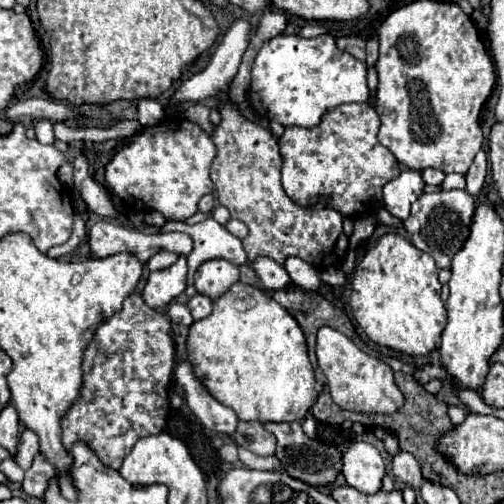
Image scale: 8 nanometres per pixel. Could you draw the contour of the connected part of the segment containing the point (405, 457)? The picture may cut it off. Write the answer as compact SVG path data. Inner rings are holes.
M399 451L393 457L393 475L397 479L401 479L405 485L411 485L413 489L421 487L421 483L425 481L423 475L421 475L421 469L419 469L417 459L413 455L405 453L405 451Z

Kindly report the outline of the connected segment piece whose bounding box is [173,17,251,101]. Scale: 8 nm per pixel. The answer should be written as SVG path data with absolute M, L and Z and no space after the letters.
M243 17L235 19L231 23L231 27L227 29L227 33L223 35L223 41L217 45L217 51L213 53L207 69L203 69L201 73L197 73L189 81L185 81L177 89L173 99L175 101L199 101L199 99L205 99L205 97L211 97L211 95L217 95L219 91L223 91L231 83L231 79L235 77L235 73L239 69L239 63L241 63L241 57L243 57L243 53L245 53L245 49L249 45L249 39L251 39L251 23L247 19L243 19Z

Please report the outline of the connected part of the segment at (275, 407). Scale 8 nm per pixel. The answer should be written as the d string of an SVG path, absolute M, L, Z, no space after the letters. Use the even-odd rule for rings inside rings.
M237 281L219 299L215 299L213 313L191 325L187 353L195 365L197 379L219 403L231 407L241 421L303 421L307 411L317 401L315 375L307 355L305 335L289 311L261 287Z

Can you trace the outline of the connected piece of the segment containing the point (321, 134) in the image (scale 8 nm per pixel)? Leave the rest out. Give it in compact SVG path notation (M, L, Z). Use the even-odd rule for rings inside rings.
M351 103L337 107L321 121L321 127L305 131L303 127L287 127L279 139L283 157L283 189L289 199L301 207L313 207L323 197L325 205L343 217L357 219L371 213L371 205L381 203L383 185L401 173L395 155L377 141L381 119L373 105Z

